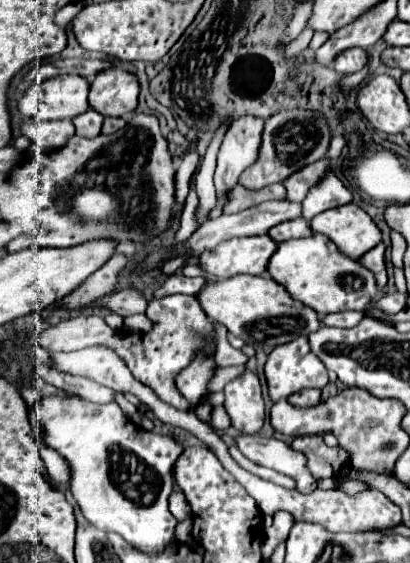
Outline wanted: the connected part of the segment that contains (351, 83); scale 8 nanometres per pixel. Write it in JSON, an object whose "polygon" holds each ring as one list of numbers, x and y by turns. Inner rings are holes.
{"polygon":[[367,60,367,66,355,74,344,77,340,86,344,95,348,95,353,89,355,89,359,84,361,84,368,76,369,72,369,60]]}

